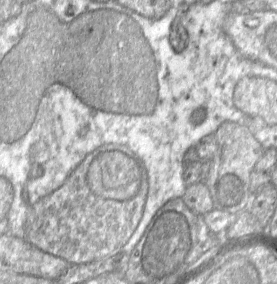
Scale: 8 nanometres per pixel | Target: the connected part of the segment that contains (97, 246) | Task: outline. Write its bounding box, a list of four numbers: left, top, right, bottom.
[25,145,147,265]

